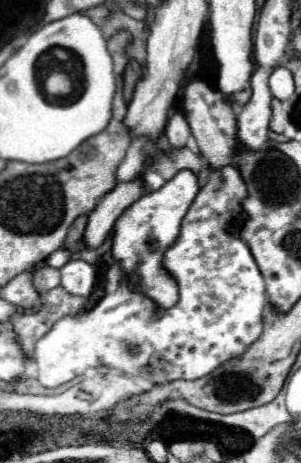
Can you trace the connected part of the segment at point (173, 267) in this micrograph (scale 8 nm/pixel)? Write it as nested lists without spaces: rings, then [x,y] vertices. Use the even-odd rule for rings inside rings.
[[[237,166],[213,170],[199,190],[181,224],[181,234],[163,256],[163,268],[179,286],[179,300],[159,316],[151,298],[135,292],[123,276],[119,288],[105,294],[91,310],[63,316],[61,326],[61,370],[59,336],[51,334],[37,342],[35,358],[47,374],[41,376],[45,388],[57,388],[81,376],[85,368],[107,366],[127,376],[143,376],[155,384],[173,380],[195,380],[211,374],[217,366],[245,352],[263,330],[263,308],[267,292],[263,276],[251,256],[249,246],[227,230],[229,222],[241,214],[247,186]]]

